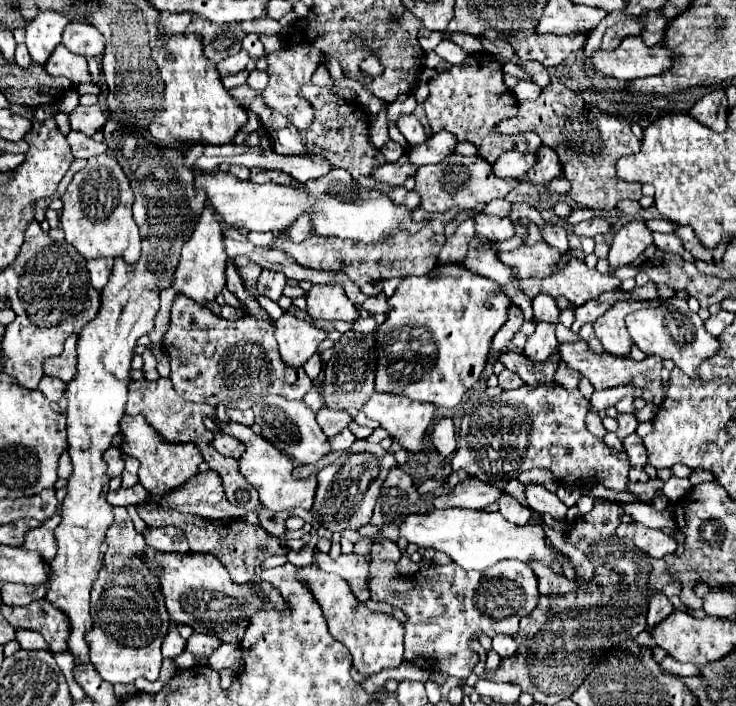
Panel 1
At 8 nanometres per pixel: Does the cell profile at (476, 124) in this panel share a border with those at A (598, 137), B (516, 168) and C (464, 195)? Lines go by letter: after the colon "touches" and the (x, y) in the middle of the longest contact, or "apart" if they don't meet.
A: touches (535, 133)
B: touches (512, 149)
C: touches (485, 159)

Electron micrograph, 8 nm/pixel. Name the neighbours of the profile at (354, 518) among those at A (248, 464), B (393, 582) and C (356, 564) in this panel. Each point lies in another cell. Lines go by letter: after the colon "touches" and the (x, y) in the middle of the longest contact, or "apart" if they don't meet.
A: touches (315, 492)
B: apart
C: apart

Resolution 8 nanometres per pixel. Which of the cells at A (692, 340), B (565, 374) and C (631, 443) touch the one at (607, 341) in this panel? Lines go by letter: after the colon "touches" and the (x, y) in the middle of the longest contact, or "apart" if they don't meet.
A: touches (634, 311)
B: apart
C: apart

